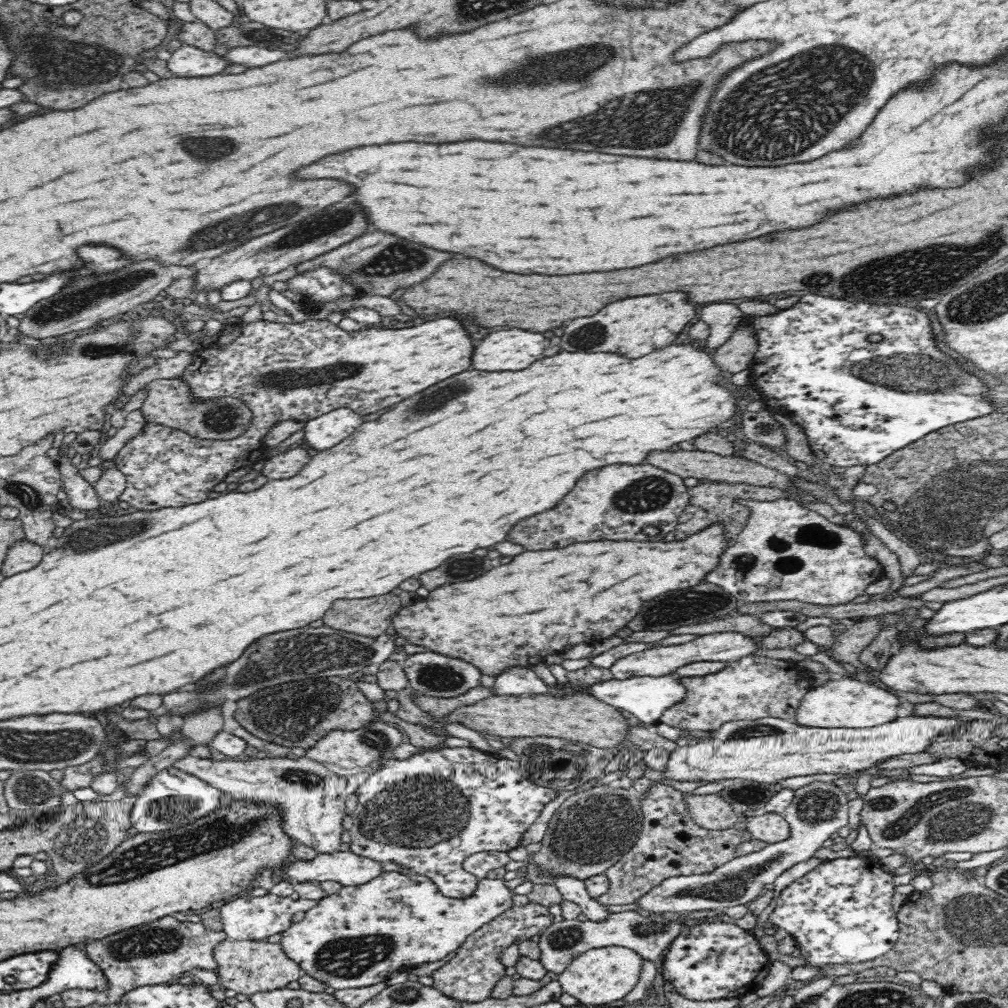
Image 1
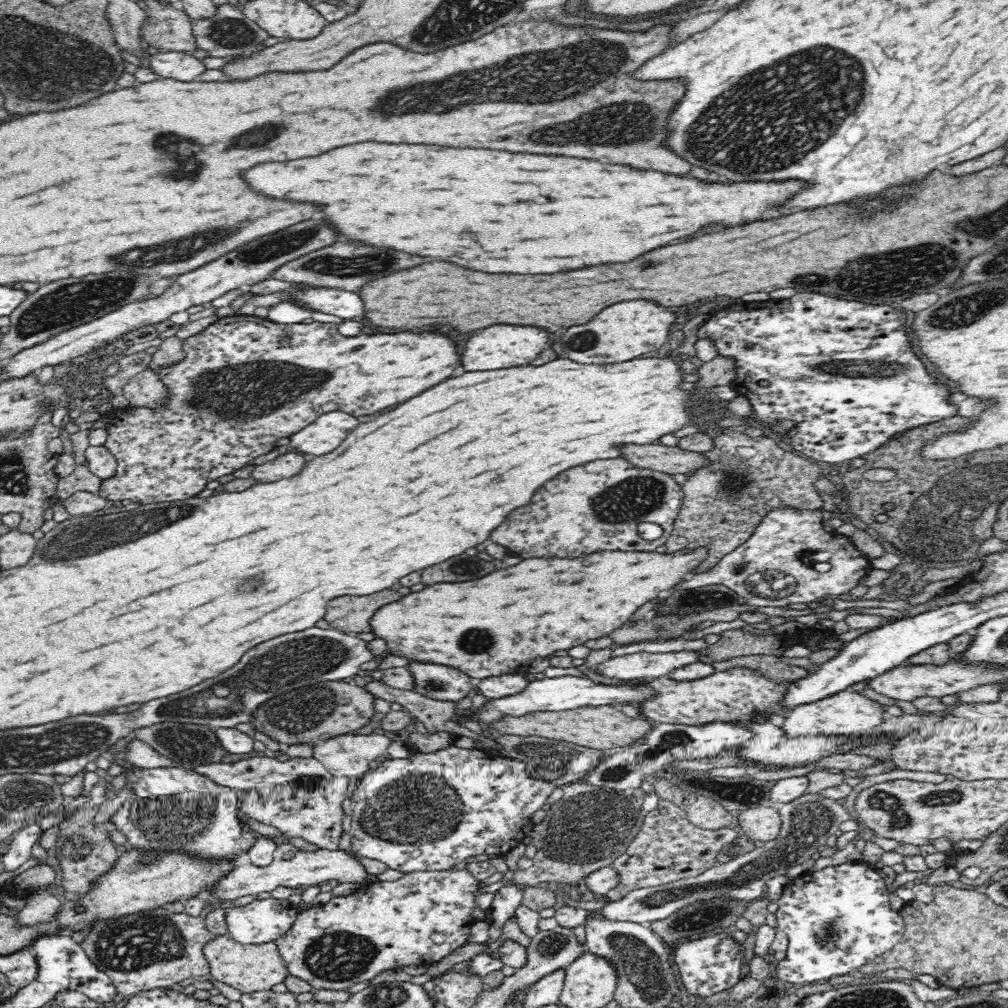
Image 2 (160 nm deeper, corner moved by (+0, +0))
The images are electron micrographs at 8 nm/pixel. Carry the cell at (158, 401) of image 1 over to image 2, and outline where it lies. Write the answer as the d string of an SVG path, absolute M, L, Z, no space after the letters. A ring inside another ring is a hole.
M148 364L128 379L122 387L122 395L130 405L156 408L158 404L164 402L166 389L164 383L158 379L157 373Z

